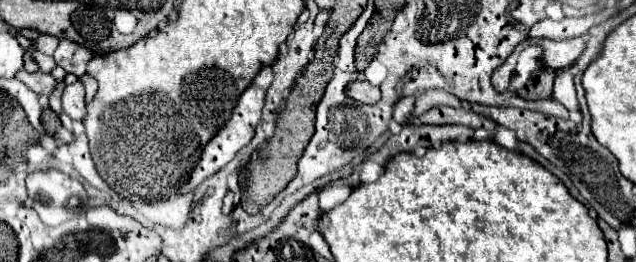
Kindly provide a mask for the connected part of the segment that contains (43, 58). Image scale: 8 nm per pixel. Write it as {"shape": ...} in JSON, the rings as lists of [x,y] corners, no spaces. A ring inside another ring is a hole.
{"shape":[[[31,49],[31,51],[33,51],[33,57],[37,59],[37,63],[39,63],[39,69],[41,69],[41,71],[49,73],[49,71],[55,67],[55,59],[52,56],[43,55],[43,53],[35,51],[35,49]]]}

